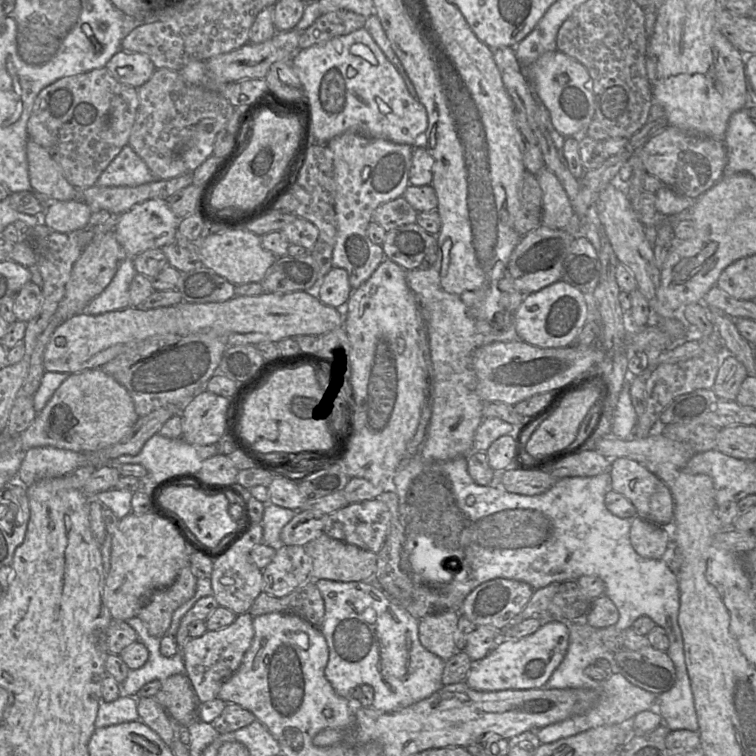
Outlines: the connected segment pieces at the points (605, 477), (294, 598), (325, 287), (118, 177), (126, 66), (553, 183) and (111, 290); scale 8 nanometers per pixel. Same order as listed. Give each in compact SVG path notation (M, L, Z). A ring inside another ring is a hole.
M417 454L414 457L412 457L409 461L404 462L400 469L393 475L392 479L390 480L389 486L389 488L394 489L398 495L399 513L401 516L401 524L403 526L405 534L402 543L403 552L401 557L403 559L407 557L410 573L416 580L419 581L420 584L425 586L432 585L438 587L440 593L445 594L445 596L455 596L457 599L465 599L465 597L478 585L496 578L506 578L522 581L529 584L534 590L546 587L554 582L562 583L565 581L576 581L579 577L584 575L597 576L604 581L606 585L604 595L606 595L618 609L619 620L616 624L608 626L606 628L592 627L589 624L587 624L583 619L576 621L565 621L569 624L569 645L567 652L565 654L564 659L553 672L548 682L545 684L544 687L542 687L551 689L589 689L597 693L598 700L591 709L589 709L587 712L583 714L574 715L563 721L547 725L538 730L529 730L536 731L536 734L541 743L548 744L551 742L555 742L559 739L567 738L569 736L573 736L600 726L630 723L630 721L635 717L635 715L642 711L651 709L654 704L659 706L660 715L663 719L662 724L666 725L671 731L681 729L691 731L699 730L699 724L695 710L694 696L691 688L691 681L685 662L684 641L682 637L682 631L678 623L678 615L680 610L680 591L678 575L671 571L664 559L643 558L639 554L637 554L636 551L633 549L630 541L630 528L632 519L623 519L613 515L605 505L605 496L607 492L611 489L610 473L602 473L592 477L565 477L559 479L557 483L545 493L542 493L540 495L527 496L510 493L505 489L497 489L495 486L481 486L476 484L468 472L467 456L459 456L455 459L448 461L428 461L425 458L423 458L421 454ZM641 616L648 616L656 623L656 625L663 627L667 633L670 643L666 653L669 655L670 659L674 663L676 669L676 681L670 690L661 693L660 695L656 695L650 691L644 690L632 684L620 673L613 673L605 680L594 680L585 674L585 669L588 666L594 664L598 659L609 659L609 657L613 655L610 654L607 650L605 646L606 641L615 634L622 633L624 630L632 627L633 623Z
M309 580L284 597L261 592L249 609L252 616L287 613L301 617L320 628L325 615L323 597L314 580Z
M332 267L315 289L318 299L333 307L338 307L347 302L351 292L352 288L347 271L338 267Z
M126 145L97 180L101 187L139 186L155 178L146 163L131 146Z
M124 50L117 52L106 68L118 82L134 88L145 84L156 70L146 54Z
M546 166L535 177L542 190L541 225L564 228L570 222L574 212L563 185Z
M127 257L119 264L115 276L106 289L91 300L82 313L99 315L131 307L129 287L136 274L133 258Z

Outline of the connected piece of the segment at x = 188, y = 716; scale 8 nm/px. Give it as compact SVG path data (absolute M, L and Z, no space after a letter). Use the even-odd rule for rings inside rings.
M174 674L161 682L162 686L154 698L171 719L182 727L196 721L198 699L187 674Z

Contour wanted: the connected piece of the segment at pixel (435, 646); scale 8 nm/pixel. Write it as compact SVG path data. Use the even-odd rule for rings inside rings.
M453 610L436 611L419 620L419 640L421 645L444 661L456 652L454 634L457 630L459 612Z

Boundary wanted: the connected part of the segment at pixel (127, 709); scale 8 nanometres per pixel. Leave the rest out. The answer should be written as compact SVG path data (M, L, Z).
M120 696L112 702L101 702L95 719L95 728L103 728L139 719L137 697Z

